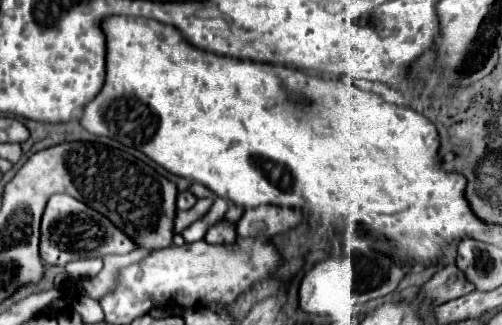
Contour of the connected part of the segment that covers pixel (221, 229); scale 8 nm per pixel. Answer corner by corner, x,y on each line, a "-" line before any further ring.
218,222
212,228
208,228
206,238
208,244
222,244
222,246
232,246
236,242
236,232
234,232
234,224
228,222

